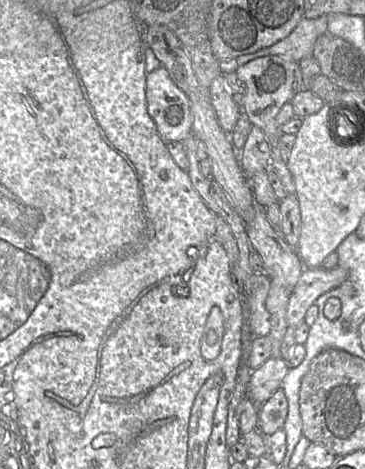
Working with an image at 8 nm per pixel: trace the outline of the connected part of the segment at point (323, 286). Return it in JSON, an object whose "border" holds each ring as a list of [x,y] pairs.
{"border":[[[338,266],[332,269],[305,268],[288,301],[286,311],[288,326],[297,327],[304,321],[307,310],[315,304],[318,297],[339,287],[347,278],[347,270]]]}

